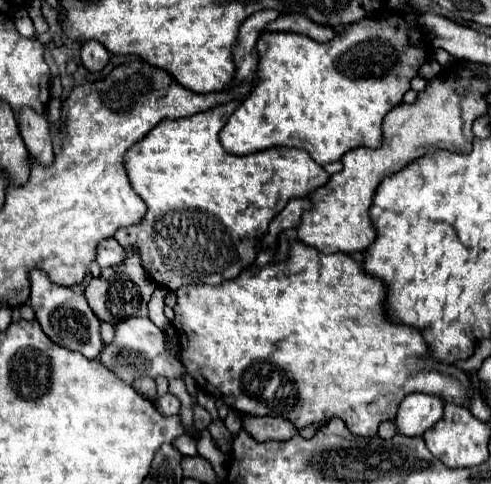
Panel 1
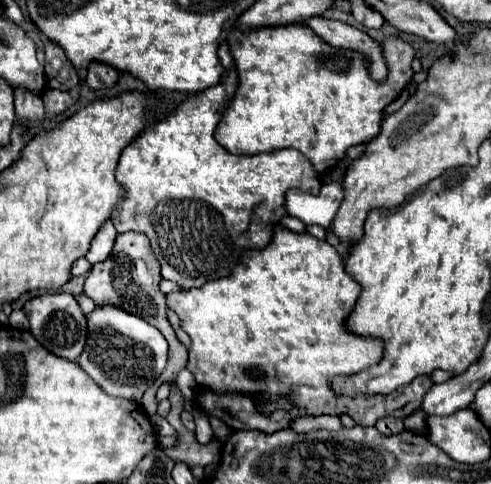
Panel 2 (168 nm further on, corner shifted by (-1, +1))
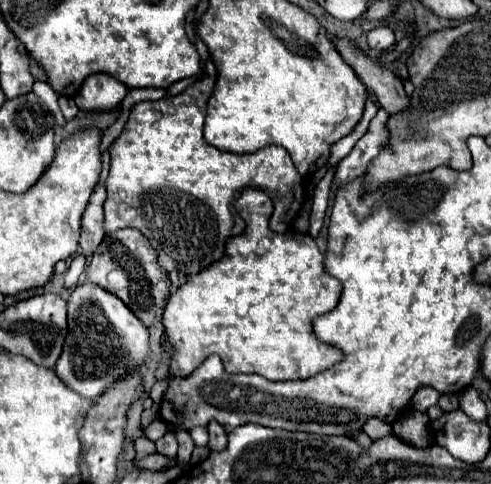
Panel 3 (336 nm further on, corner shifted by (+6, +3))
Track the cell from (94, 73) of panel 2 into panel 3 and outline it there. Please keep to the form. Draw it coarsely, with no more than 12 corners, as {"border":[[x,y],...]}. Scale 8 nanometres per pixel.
{"border":[[91,74],[75,104],[83,112],[115,110],[127,88]]}

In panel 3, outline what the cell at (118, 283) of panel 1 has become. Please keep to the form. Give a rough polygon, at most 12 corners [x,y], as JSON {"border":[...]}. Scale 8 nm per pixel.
{"border":[[135,228],[103,238],[87,280],[145,326],[169,296],[155,248]]}

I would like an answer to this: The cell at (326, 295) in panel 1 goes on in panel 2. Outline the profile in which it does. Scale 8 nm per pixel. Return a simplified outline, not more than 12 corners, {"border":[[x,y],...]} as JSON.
{"border":[[276,226],[172,292],[186,368],[268,412],[408,418],[434,386],[338,396],[376,366],[338,252]]}

